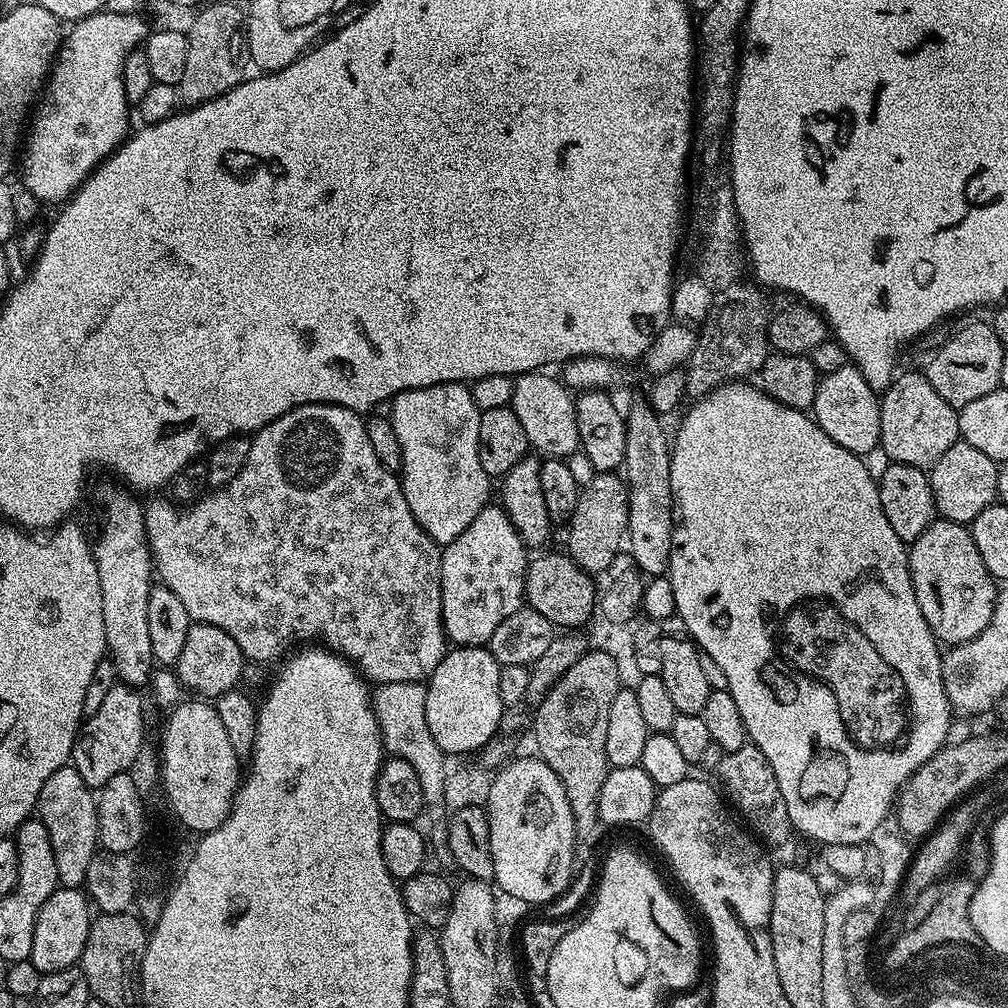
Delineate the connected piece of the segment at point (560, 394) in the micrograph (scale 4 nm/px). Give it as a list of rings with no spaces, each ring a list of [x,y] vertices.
[[[537,370],[515,377],[510,407],[518,415],[518,422],[526,432],[529,445],[537,453],[544,452],[542,454],[547,457],[567,458],[580,445],[576,403],[567,385],[559,377],[548,374]]]

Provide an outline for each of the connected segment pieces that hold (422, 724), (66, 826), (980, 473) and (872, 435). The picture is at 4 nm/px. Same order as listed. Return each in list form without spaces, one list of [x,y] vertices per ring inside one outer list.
[[[419,681],[386,683],[373,691],[373,708],[379,718],[379,730],[385,751],[395,759],[409,762],[421,783],[424,810],[420,812],[416,824],[424,832],[438,823],[441,825],[448,810],[444,796],[447,757],[434,741],[426,723],[426,692],[427,687]]]
[[[71,766],[54,770],[50,778],[46,778],[46,786],[42,786],[42,794],[38,794],[35,815],[46,826],[46,834],[50,834],[50,846],[54,846],[54,866],[58,866],[60,884],[66,888],[85,887],[87,870],[98,851],[100,831],[98,830],[98,800],[93,789],[82,782],[82,774]]]
[[[957,442],[938,458],[938,462],[930,469],[932,493],[936,503],[937,513],[943,519],[953,520],[965,526],[971,525],[973,520],[986,510],[997,499],[996,487],[998,486],[997,461],[986,458],[974,446]]]
[[[851,363],[817,379],[810,415],[818,427],[826,430],[834,442],[838,442],[838,446],[850,450],[858,457],[863,458],[868,451],[880,446],[880,396],[877,389],[866,382],[859,368]]]

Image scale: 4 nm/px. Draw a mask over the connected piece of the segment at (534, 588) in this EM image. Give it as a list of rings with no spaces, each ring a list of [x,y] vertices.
[[[545,551],[528,565],[524,583],[524,599],[527,607],[538,610],[542,618],[549,620],[557,629],[583,629],[597,611],[596,581],[580,569],[572,557],[560,552]]]

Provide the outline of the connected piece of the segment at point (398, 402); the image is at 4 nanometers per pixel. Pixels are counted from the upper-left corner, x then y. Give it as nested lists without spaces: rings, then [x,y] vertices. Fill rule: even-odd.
[[[467,383],[435,384],[425,388],[406,390],[392,397],[390,401],[390,419],[394,433],[401,446],[399,475],[402,477],[404,497],[410,506],[410,514],[426,530],[426,534],[435,544],[441,546],[454,542],[483,508],[489,507],[494,496],[493,477],[482,470],[482,458],[478,458],[478,426],[480,425],[481,408],[472,396],[472,389]]]

